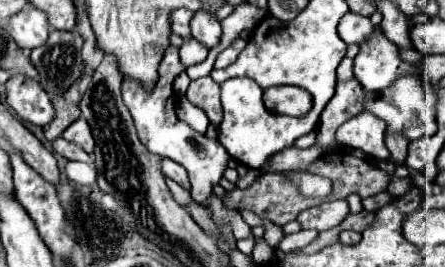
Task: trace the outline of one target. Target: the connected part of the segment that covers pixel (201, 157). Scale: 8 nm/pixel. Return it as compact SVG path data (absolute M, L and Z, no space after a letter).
M169 46L163 54L163 60L159 64L159 80L155 82L153 88L147 88L139 82L139 80L129 80L125 78L123 82L123 102L125 106L129 108L133 120L135 120L135 128L137 128L137 134L141 138L141 142L153 152L153 154L159 154L163 158L169 158L169 160L175 160L179 162L183 168L187 168L189 172L189 180L191 180L191 198L201 204L203 208L207 208L209 216L211 216L211 210L209 210L209 202L211 202L211 196L213 196L213 186L219 184L221 176L223 176L223 170L227 168L227 160L229 160L229 154L225 152L225 148L221 148L221 142L219 140L209 140L207 136L191 130L185 122L181 122L175 114L175 92L173 92L173 80L185 70L185 66L181 64L181 58L179 58L179 50L175 46Z

